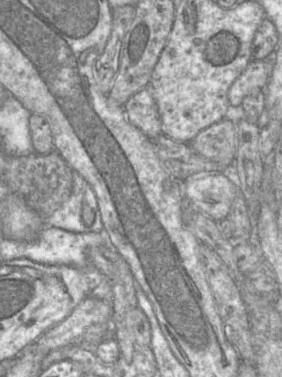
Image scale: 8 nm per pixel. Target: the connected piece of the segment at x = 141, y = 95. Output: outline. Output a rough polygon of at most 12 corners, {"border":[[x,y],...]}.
{"border":[[148,86],[123,109],[149,139],[162,134],[158,108]]}

